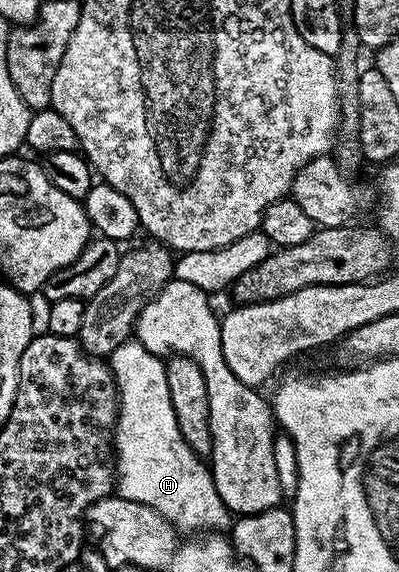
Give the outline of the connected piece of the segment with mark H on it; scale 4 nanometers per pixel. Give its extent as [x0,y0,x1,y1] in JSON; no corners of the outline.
[110,337,230,533]

